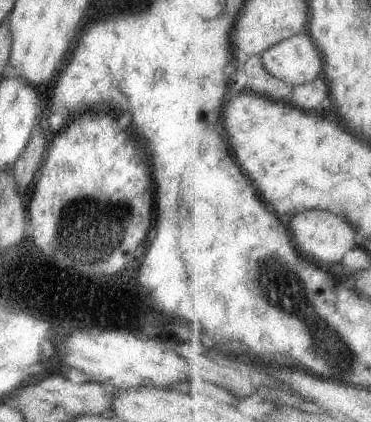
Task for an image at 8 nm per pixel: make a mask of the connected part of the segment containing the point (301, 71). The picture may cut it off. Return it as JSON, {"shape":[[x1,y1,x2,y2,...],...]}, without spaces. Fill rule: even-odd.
{"shape":[[309,32,281,41,263,55,265,67,295,88,325,75,326,58]]}

